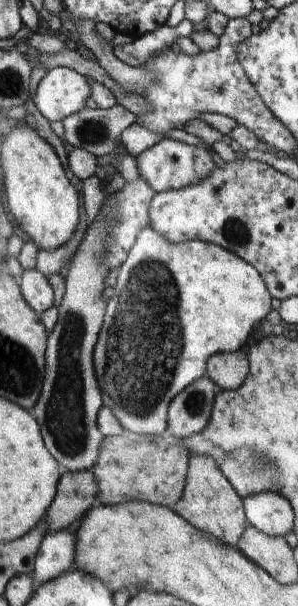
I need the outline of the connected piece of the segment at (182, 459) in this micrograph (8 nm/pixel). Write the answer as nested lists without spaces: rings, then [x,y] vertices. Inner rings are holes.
[[[127,432],[122,436],[105,436],[100,457],[91,468],[98,481],[101,505],[139,500],[173,509],[185,493],[190,463],[190,453],[182,453],[177,441],[178,438],[168,432],[161,435]],[[119,467],[123,467],[123,473],[111,473]]]

